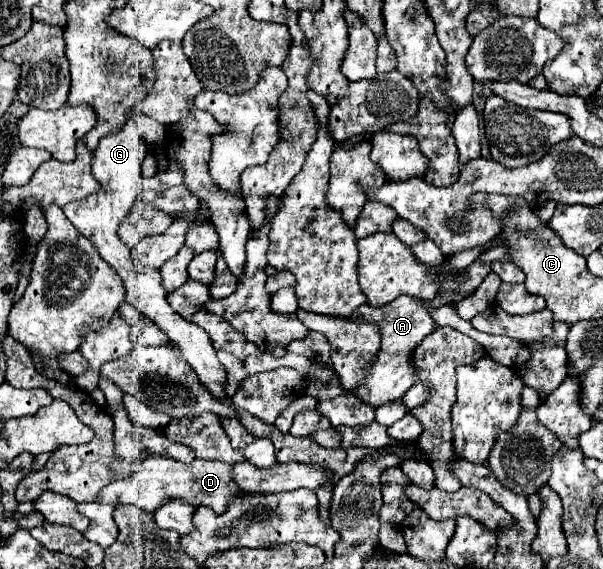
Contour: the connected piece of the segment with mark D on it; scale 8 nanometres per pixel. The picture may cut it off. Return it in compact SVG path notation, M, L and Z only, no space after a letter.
M153 456L147 458L141 466L139 472L125 480L115 480L107 488L99 492L99 504L133 504L139 506L145 512L155 512L159 506L163 506L167 500L183 500L191 506L207 506L213 512L221 514L229 498L239 494L241 490L233 482L233 470L229 464L223 462L205 462L205 460L195 460L193 464L183 464L177 460L169 460L165 456Z

